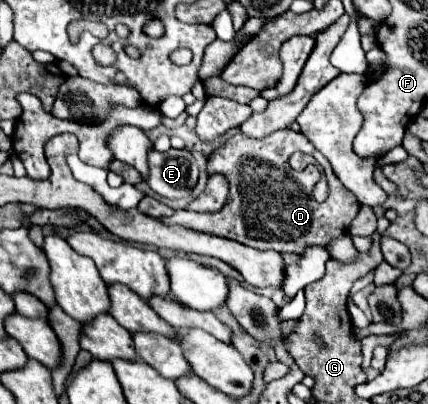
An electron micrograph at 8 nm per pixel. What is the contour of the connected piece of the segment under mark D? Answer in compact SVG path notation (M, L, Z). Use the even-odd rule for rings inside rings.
M290 129L274 131L264 139L252 139L236 133L222 147L210 153L206 171L208 175L218 173L228 179L230 191L224 207L216 213L176 211L172 217L160 219L162 223L234 239L254 249L274 249L298 255L306 245L326 247L334 237L348 233L352 219L360 211L356 197L332 175L332 167L328 167L324 155L320 155L320 151L316 151L316 147L302 133ZM294 151L310 153L322 165L330 187L330 195L324 203L318 203L312 197L312 175L298 173L288 165L288 157Z

